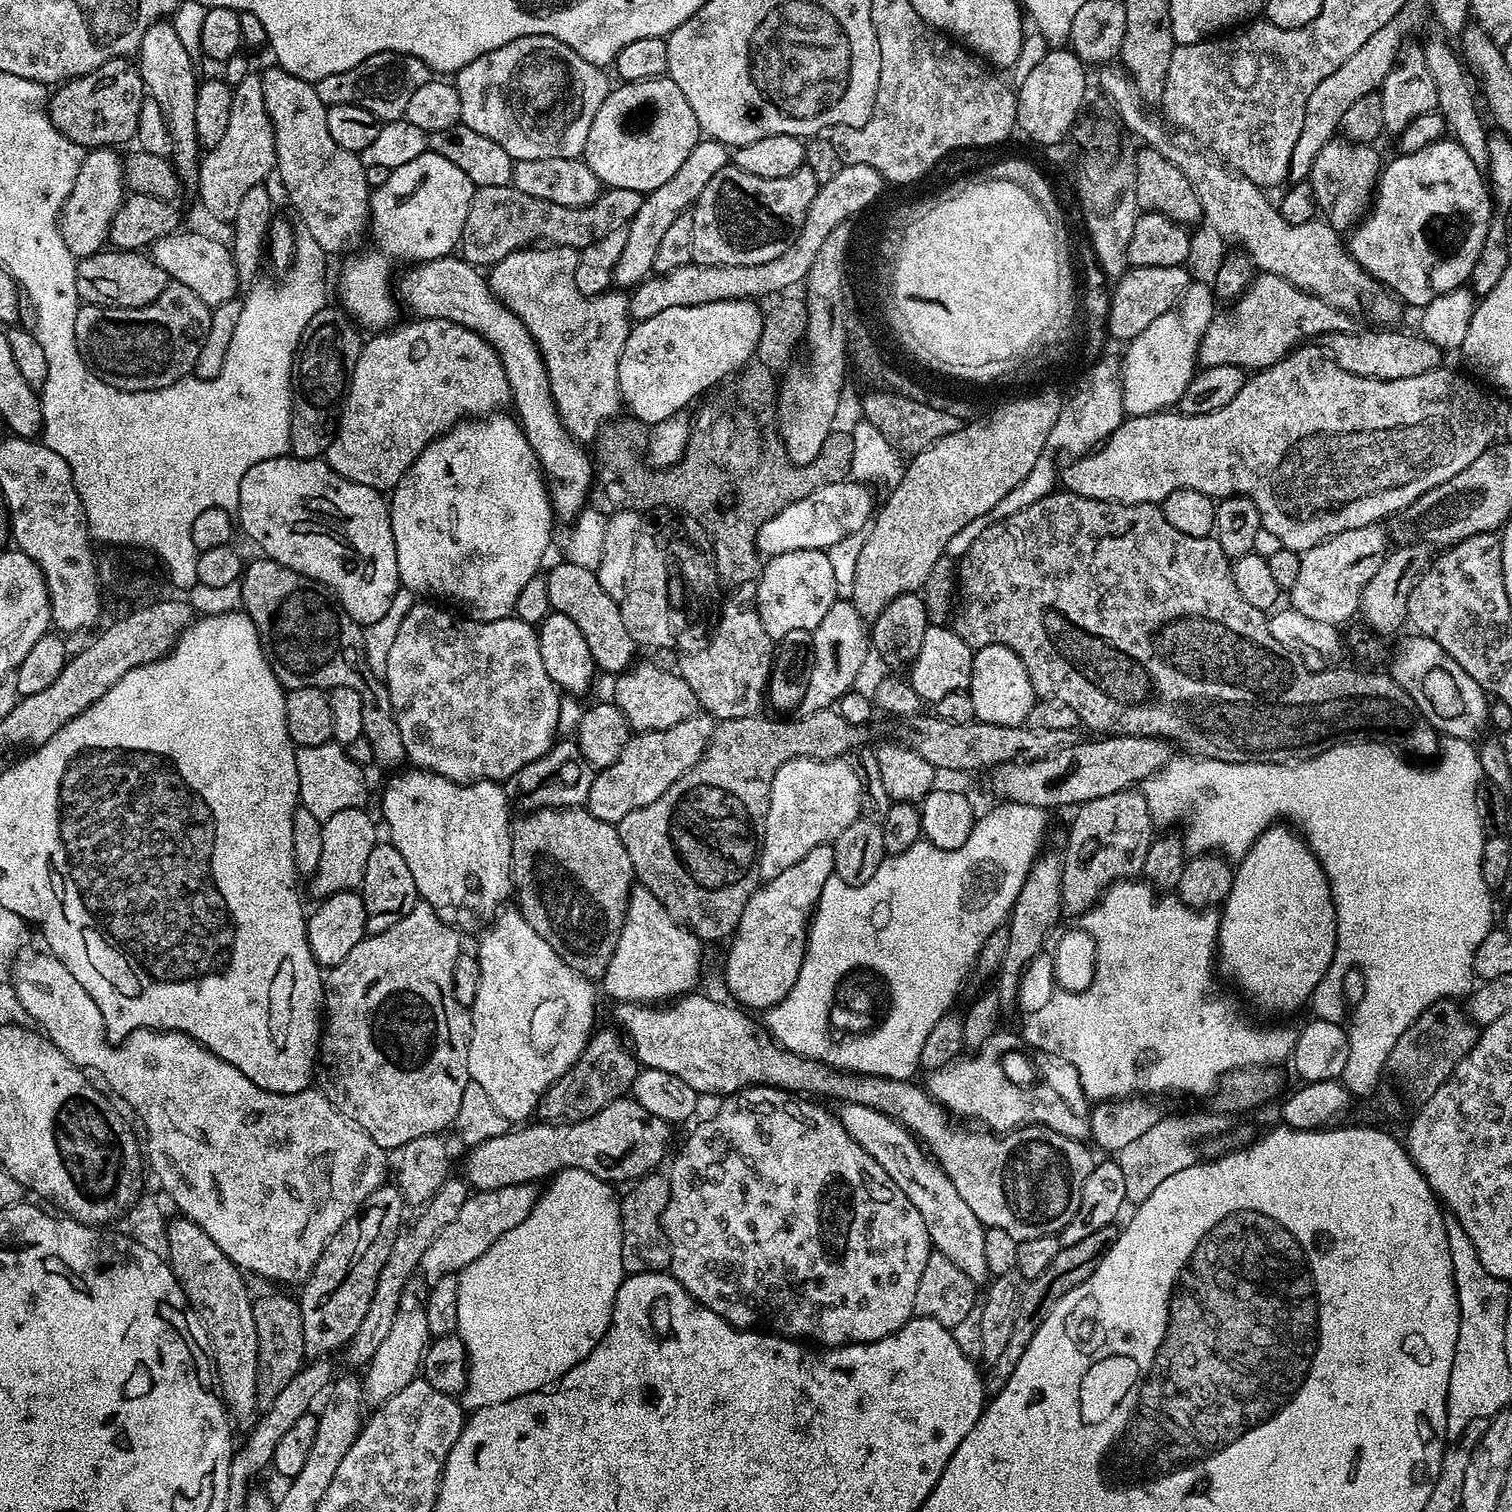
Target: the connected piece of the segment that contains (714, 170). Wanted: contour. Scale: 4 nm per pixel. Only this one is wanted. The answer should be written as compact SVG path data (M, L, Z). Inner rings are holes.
M701 138L690 150L686 162L678 166L678 174L674 178L666 178L662 186L658 186L653 192L647 193L642 202L642 210L634 214L634 218L626 225L626 246L622 250L622 258L618 258L616 267L612 269L611 279L616 279L615 287L620 290L635 289L637 284L643 284L649 279L650 273L655 266L655 259L658 253L658 246L665 237L666 230L673 225L683 211L691 209L696 199L706 190L706 182L718 174L718 170L729 167L730 149L728 145L711 138Z

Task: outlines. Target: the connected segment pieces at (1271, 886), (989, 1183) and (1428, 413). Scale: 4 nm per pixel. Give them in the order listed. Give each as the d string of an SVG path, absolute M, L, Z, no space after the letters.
M1273 826L1262 833L1254 842L1254 846L1244 856L1239 857L1234 868L1234 886L1230 886L1230 894L1224 899L1220 912L1220 939L1218 941L1218 968L1225 972L1236 983L1236 988L1256 1008L1264 1012L1296 1012L1300 1007L1309 1003L1314 986L1322 982L1322 974L1331 966L1336 949L1336 911L1332 901L1332 891L1328 885L1326 874L1312 853L1308 841L1300 835L1299 831L1288 826Z
M696 995L681 996L667 1006L653 1006L648 1002L620 1002L615 1005L615 1023L626 1033L627 1043L644 1068L666 1070L666 1074L682 1078L686 1086L690 1086L701 1097L720 1095L720 1098L727 1098L742 1088L767 1086L783 1088L785 1092L793 1094L813 1094L818 1098L833 1096L836 1102L861 1104L884 1112L899 1120L918 1141L926 1145L927 1151L940 1165L941 1170L953 1180L959 1197L974 1210L975 1217L985 1228L1006 1230L1006 1234L1010 1234L1010 1238L1017 1242L1057 1235L1078 1212L1083 1186L1094 1165L1093 1149L1085 1141L1070 1138L1058 1130L1047 1128L1045 1124L1025 1124L1023 1128L1003 1134L991 1130L967 1132L966 1129L951 1124L956 1122L950 1119L946 1109L937 1100L933 1100L921 1085L919 1088L916 1082L891 1080L885 1076L862 1076L834 1068L822 1060L799 1056L776 1043L763 1023L759 1019L751 1020L748 1017L751 1015L741 1007L731 1003L719 1004L708 996Z
M1297 346L1292 349L1288 355L1283 356L1277 364L1272 364L1268 368L1259 369L1255 374L1249 375L1244 381L1242 390L1238 390L1238 394L1234 394L1234 398L1230 398L1230 402L1226 402L1226 406L1222 406L1218 410L1214 410L1210 414L1190 414L1189 416L1183 410L1163 410L1154 413L1146 413L1145 416L1131 416L1125 419L1124 423L1118 426L1118 430L1114 430L1114 434L1108 437L1099 448L1073 459L1073 464L1068 464L1062 468L1062 484L1067 491L1085 496L1086 498L1094 498L1095 500L1112 500L1116 504L1155 504L1159 505L1168 495L1179 488L1189 488L1190 490L1202 490L1202 494L1213 498L1223 498L1226 496L1248 496L1254 502L1254 506L1258 506L1258 514L1260 515L1260 527L1265 533L1269 532L1277 541L1279 547L1289 548L1298 553L1304 553L1314 546L1318 546L1323 540L1329 540L1334 534L1342 534L1342 530L1358 530L1362 526L1370 526L1387 521L1387 516L1403 513L1404 509L1410 507L1418 497L1429 492L1434 486L1438 486L1442 482L1446 482L1450 478L1454 478L1454 474L1462 474L1462 470L1466 470L1466 466L1470 466L1470 462L1474 462L1474 458L1481 456L1485 450L1497 439L1498 436L1498 420L1492 417L1492 408L1488 405L1486 397L1480 393L1480 388L1472 380L1467 380L1464 376L1459 376L1456 372L1444 372L1445 370L1437 370L1427 372L1426 374L1414 374L1414 378L1398 378L1397 380L1375 380L1374 378L1364 378L1355 376L1350 370L1344 370L1342 366L1335 363L1332 357L1324 351L1323 347L1304 348L1308 346Z

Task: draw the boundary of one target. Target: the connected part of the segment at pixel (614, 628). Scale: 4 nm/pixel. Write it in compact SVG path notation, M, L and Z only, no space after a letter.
M571 562L563 563L554 565L546 572L552 611L566 614L566 618L570 618L570 622L574 622L578 630L582 630L582 638L586 638L586 646L590 646L590 654L601 673L627 672L637 659L638 646L634 638L630 638L626 626L622 626L619 603L614 598L610 598L606 590L602 590L593 569Z

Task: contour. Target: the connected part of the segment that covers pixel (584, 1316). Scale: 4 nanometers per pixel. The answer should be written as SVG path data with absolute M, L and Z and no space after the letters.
M568 1168L565 1172L557 1172L547 1181L548 1189L539 1193L532 1212L514 1230L506 1230L482 1258L470 1262L458 1274L458 1326L456 1332L460 1341L468 1351L468 1387L460 1393L458 1399L460 1407L465 1410L475 1410L494 1406L502 1402L510 1402L510 1398L518 1398L522 1394L543 1392L555 1385L567 1372L574 1370L574 1366L581 1364L598 1346L598 1342L612 1325L612 1311L618 1294L618 1286L625 1278L622 1266L622 1226L620 1225L620 1200L612 1193L613 1185L607 1180L598 1178L586 1170Z

